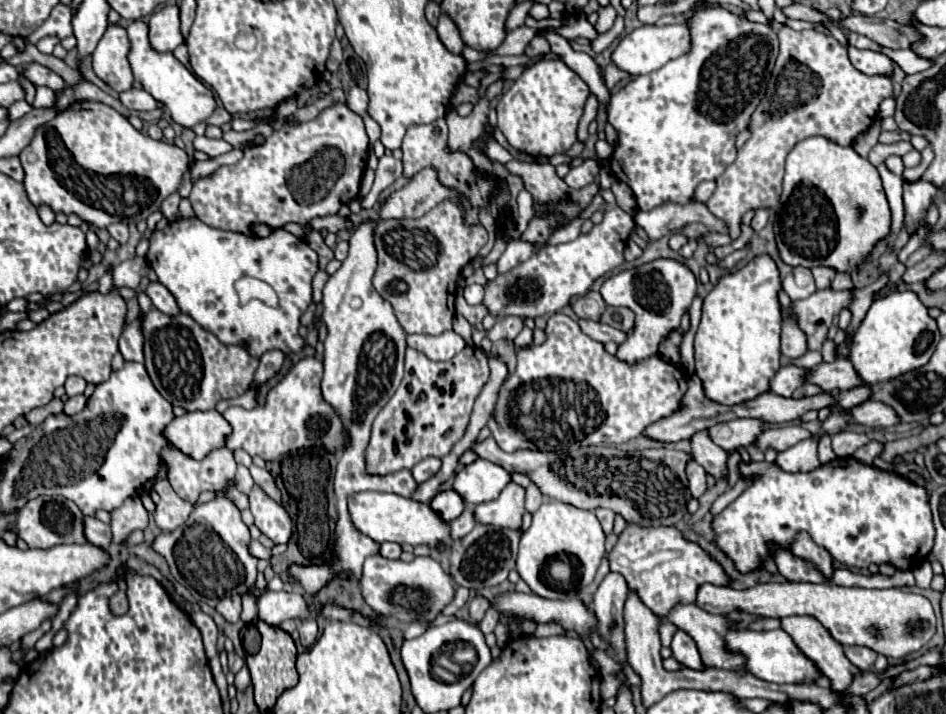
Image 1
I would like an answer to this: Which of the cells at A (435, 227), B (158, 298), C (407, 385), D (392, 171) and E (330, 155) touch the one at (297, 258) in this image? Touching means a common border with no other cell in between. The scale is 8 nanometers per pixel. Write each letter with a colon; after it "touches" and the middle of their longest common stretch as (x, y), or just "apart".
A: apart
B: touches (171, 293)
C: apart
D: apart
E: touches (224, 229)

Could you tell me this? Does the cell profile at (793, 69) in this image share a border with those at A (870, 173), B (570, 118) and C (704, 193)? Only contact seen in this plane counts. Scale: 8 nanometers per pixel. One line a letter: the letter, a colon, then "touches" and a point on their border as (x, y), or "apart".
A: touches (793, 147)
B: apart
C: touches (713, 191)

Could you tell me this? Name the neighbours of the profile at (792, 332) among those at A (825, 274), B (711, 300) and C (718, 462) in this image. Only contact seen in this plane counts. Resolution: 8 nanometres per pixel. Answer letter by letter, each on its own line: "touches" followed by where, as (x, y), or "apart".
A: apart
B: touches (780, 340)
C: apart

